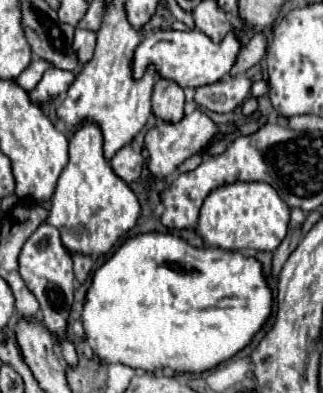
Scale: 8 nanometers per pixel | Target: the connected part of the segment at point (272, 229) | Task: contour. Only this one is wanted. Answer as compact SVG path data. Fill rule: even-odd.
M234 182L220 186L208 194L202 204L200 220L198 220L198 234L216 248L222 250L256 250L256 252L274 252L288 230L290 222L290 208L278 196L278 192L266 182Z

